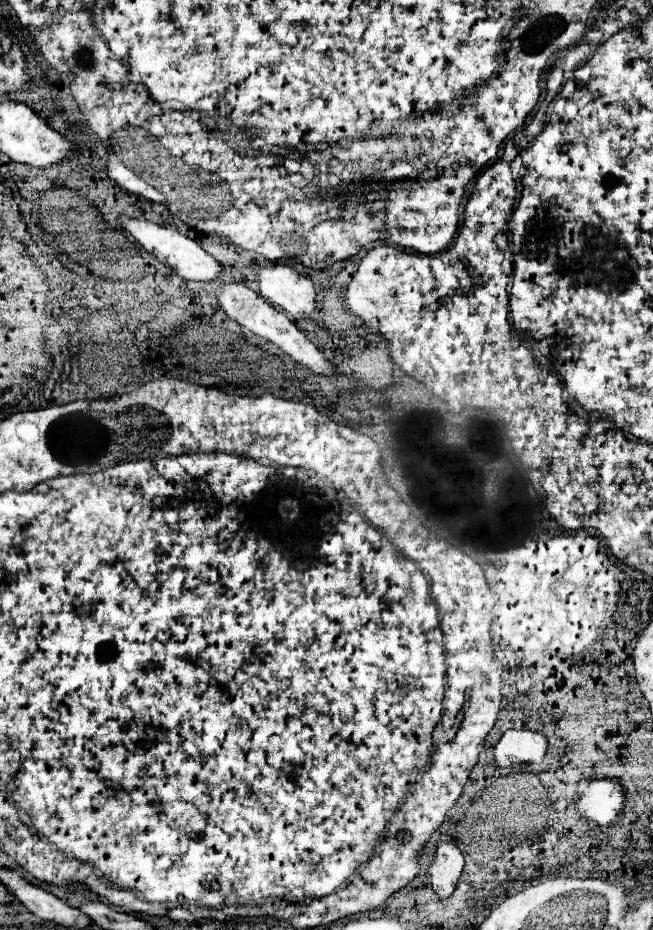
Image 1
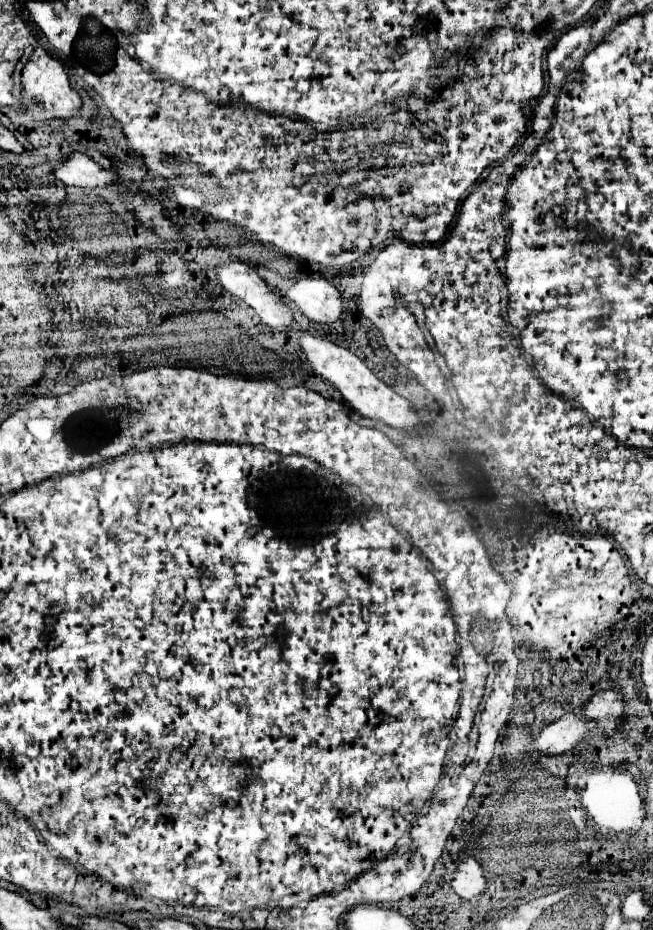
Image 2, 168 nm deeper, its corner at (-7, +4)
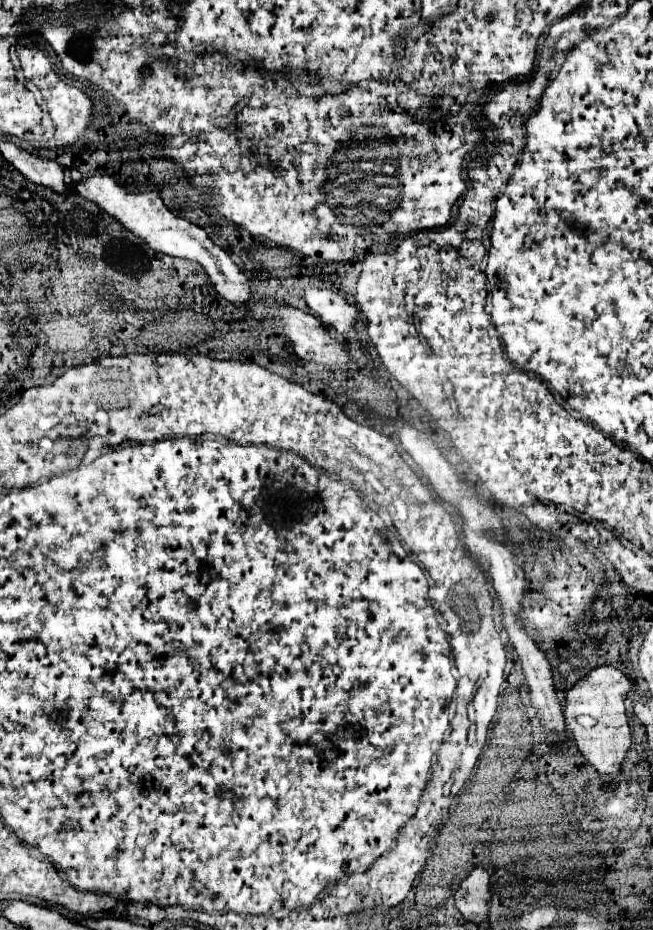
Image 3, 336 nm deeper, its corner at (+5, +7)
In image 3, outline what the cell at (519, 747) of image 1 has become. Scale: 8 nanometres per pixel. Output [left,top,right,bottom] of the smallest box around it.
[566,666,632,774]

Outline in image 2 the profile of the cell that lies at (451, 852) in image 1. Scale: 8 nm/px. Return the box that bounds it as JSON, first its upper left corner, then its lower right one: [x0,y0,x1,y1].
[450,857,486,899]

